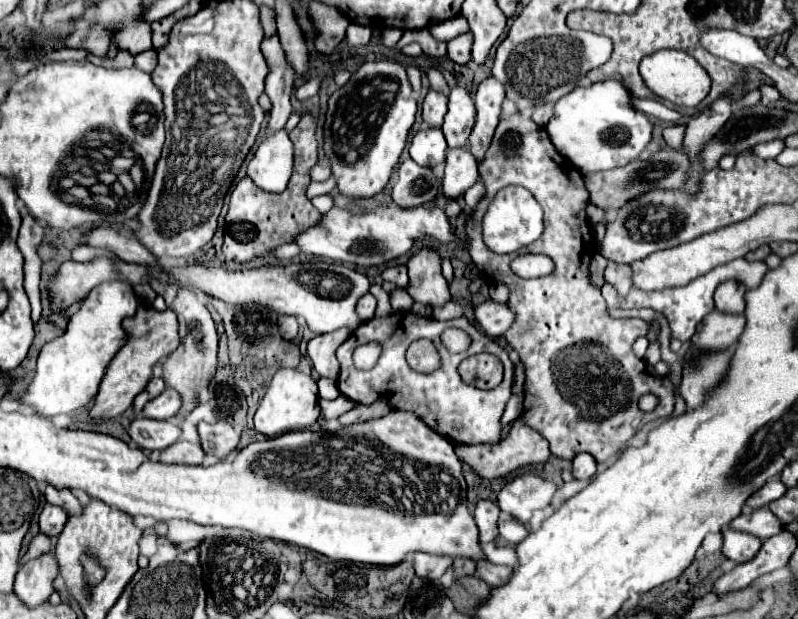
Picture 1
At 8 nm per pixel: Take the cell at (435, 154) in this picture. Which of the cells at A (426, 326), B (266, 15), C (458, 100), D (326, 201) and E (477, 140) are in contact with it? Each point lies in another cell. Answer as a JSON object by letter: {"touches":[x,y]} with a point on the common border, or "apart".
{"A":"apart","B":"apart","C":{"touches":[444,136]},"D":"apart","E":"apart"}

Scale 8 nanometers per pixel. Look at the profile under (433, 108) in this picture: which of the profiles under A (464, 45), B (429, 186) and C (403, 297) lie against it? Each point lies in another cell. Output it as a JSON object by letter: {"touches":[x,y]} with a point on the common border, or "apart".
{"A":"apart","B":"apart","C":"apart"}

